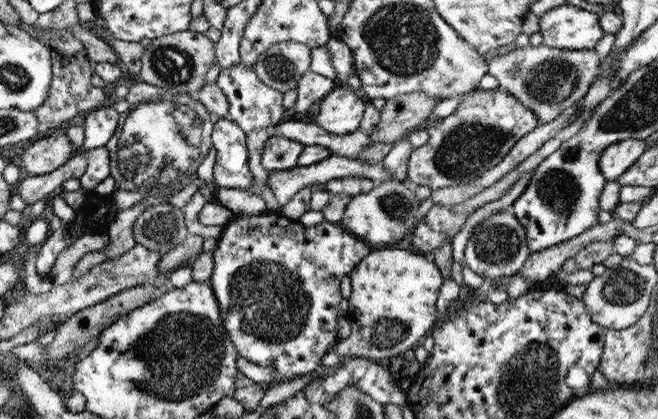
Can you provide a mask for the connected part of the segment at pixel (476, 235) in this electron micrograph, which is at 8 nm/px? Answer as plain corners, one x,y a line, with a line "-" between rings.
505,208
485,218
471,229
464,248
463,266
467,266
469,270
475,272
475,276
484,281
486,278
492,279
514,274
522,265
523,258
529,253
523,227
511,210

